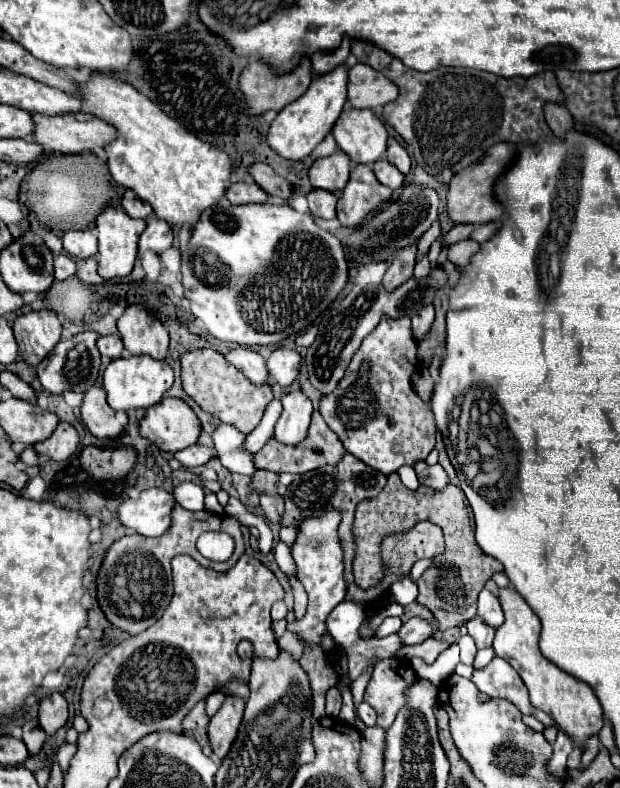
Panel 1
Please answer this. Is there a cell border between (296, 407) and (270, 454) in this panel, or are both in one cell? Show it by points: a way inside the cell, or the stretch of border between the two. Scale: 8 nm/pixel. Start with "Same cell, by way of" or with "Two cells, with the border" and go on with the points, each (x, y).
Two cells, with the border (273, 438), (275, 438), (275, 441), (278, 441), (279, 443), (285, 445), (296, 446), (296, 444), (301, 444), (307, 438), (314, 410)

